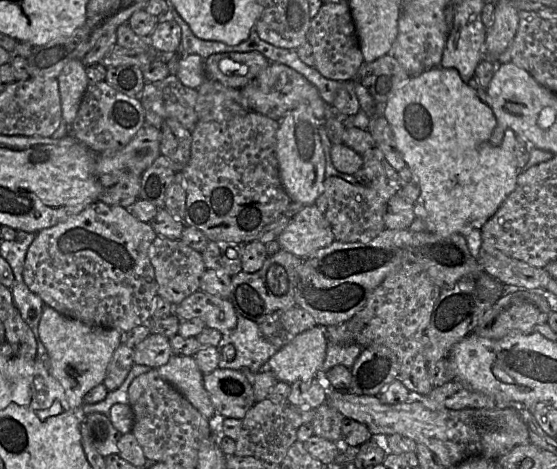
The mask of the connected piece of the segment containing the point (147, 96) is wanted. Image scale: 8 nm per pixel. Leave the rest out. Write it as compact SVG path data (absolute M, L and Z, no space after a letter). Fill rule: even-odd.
M176 75L156 82L145 82L138 98L145 112L145 124L157 129L167 118L176 119L191 131L198 121L195 112L197 90L183 85Z

